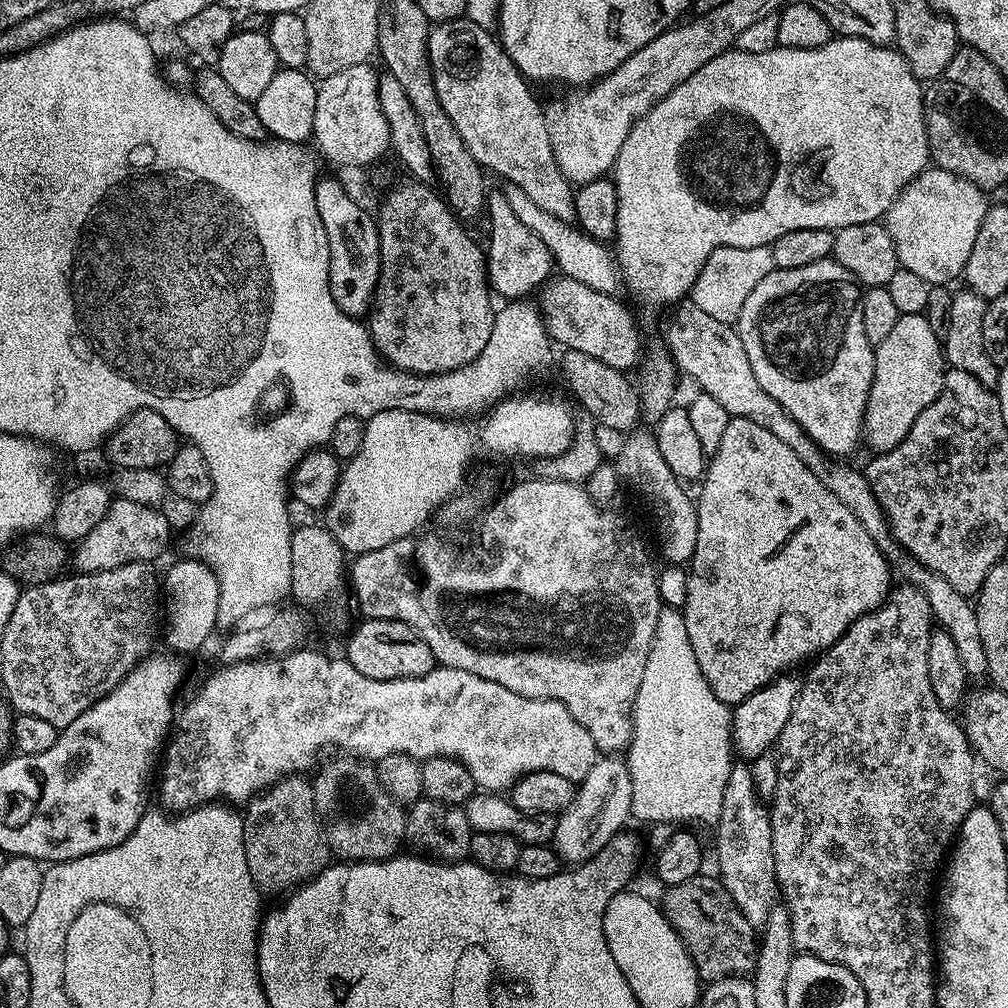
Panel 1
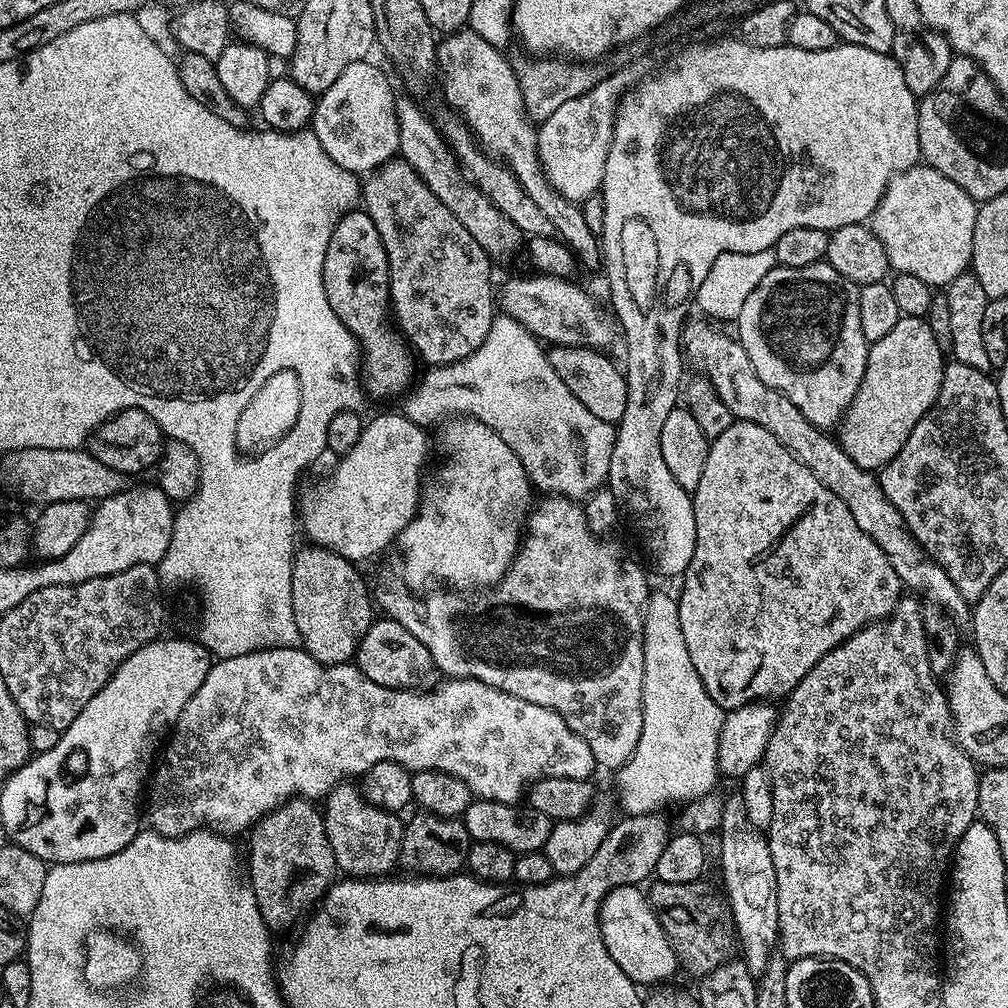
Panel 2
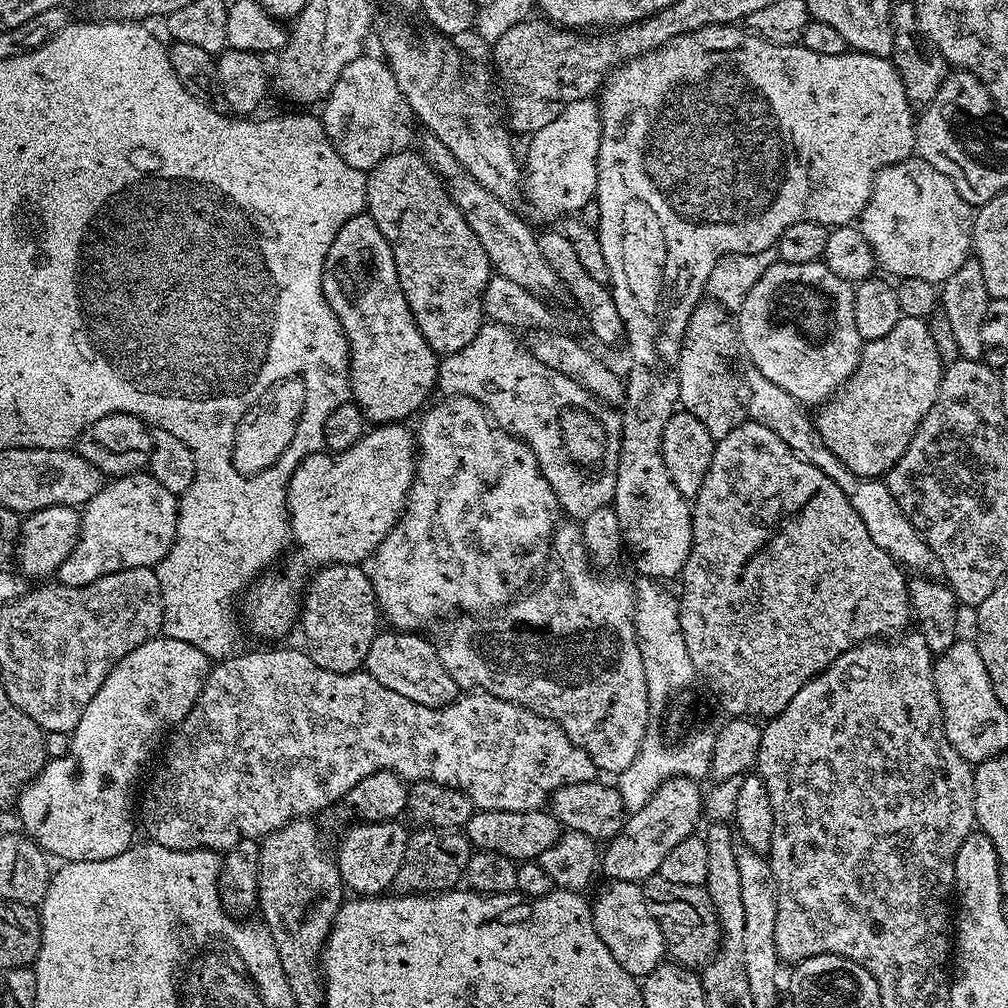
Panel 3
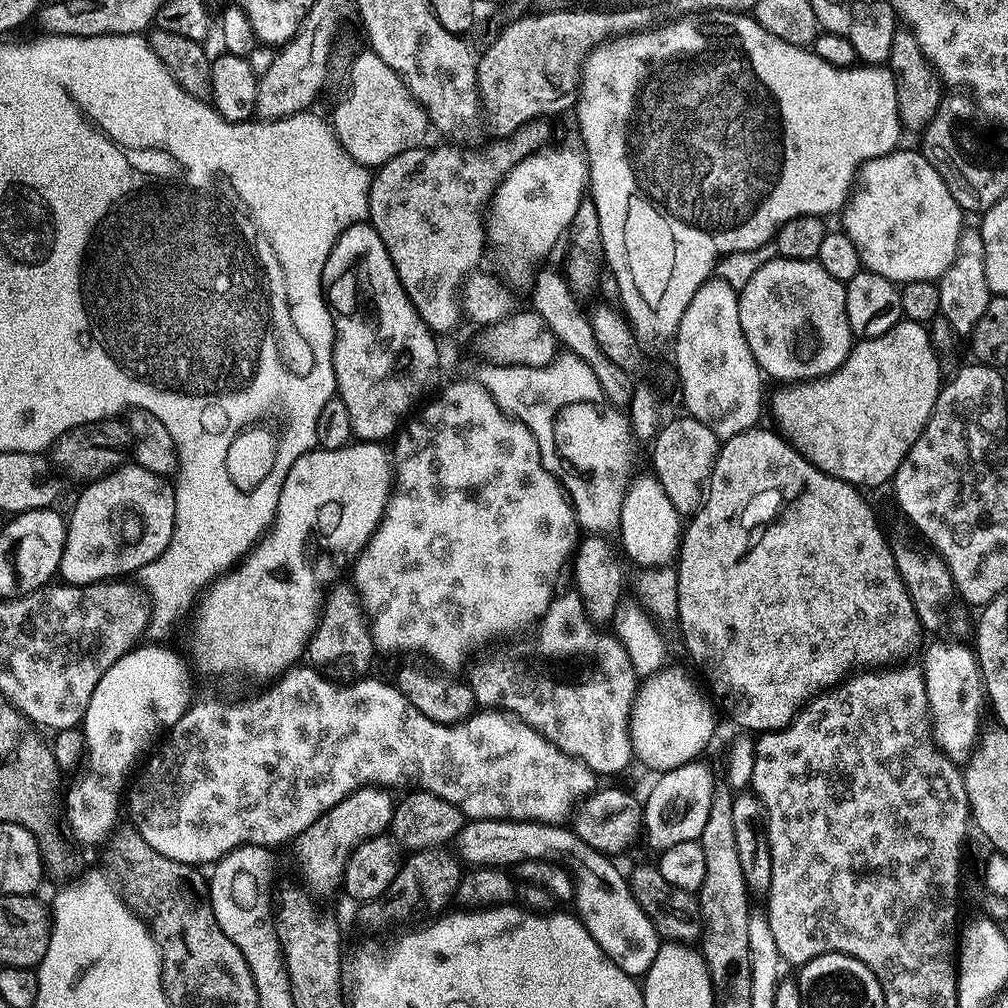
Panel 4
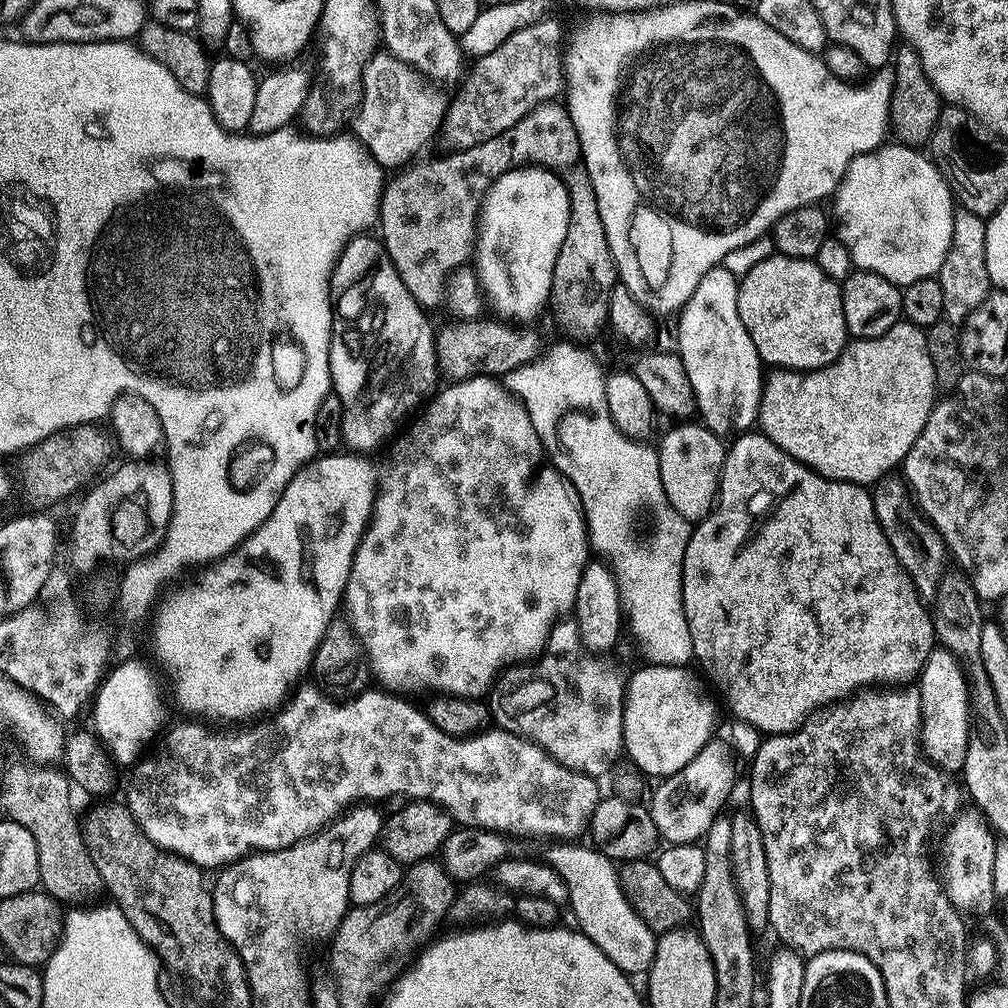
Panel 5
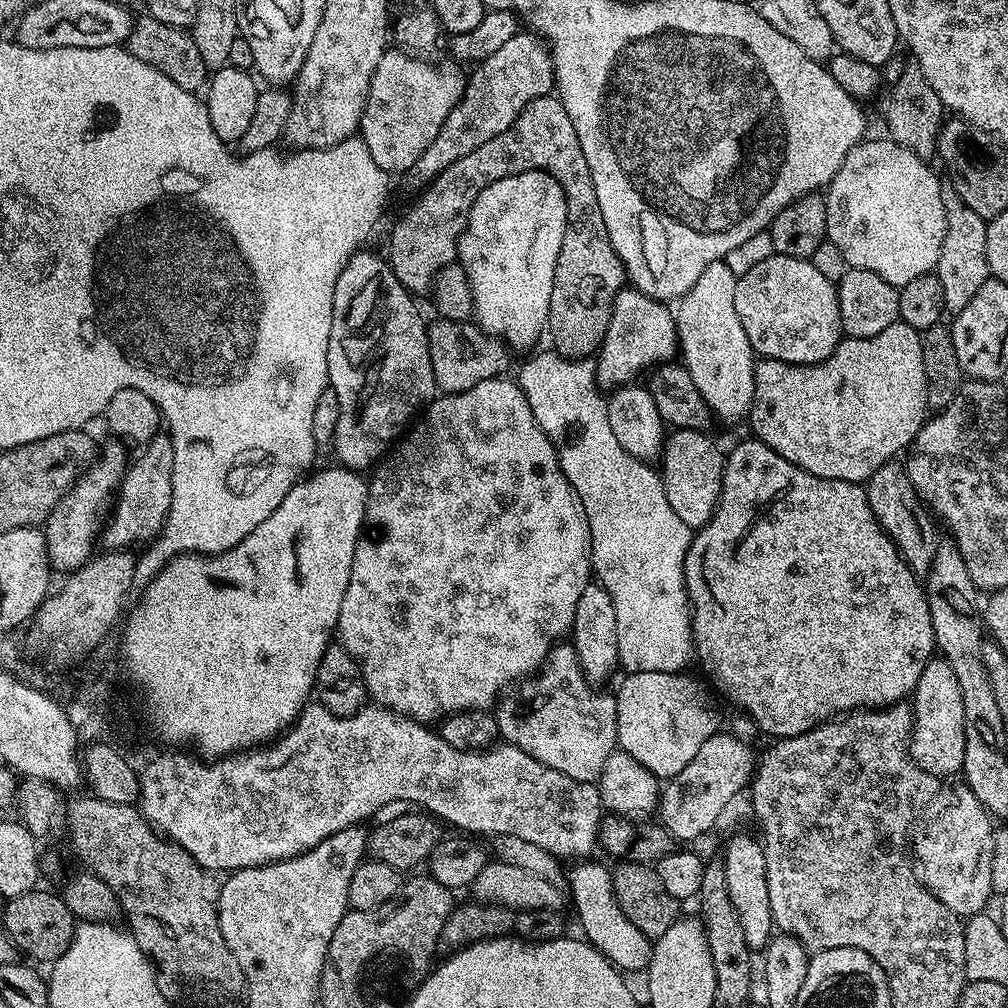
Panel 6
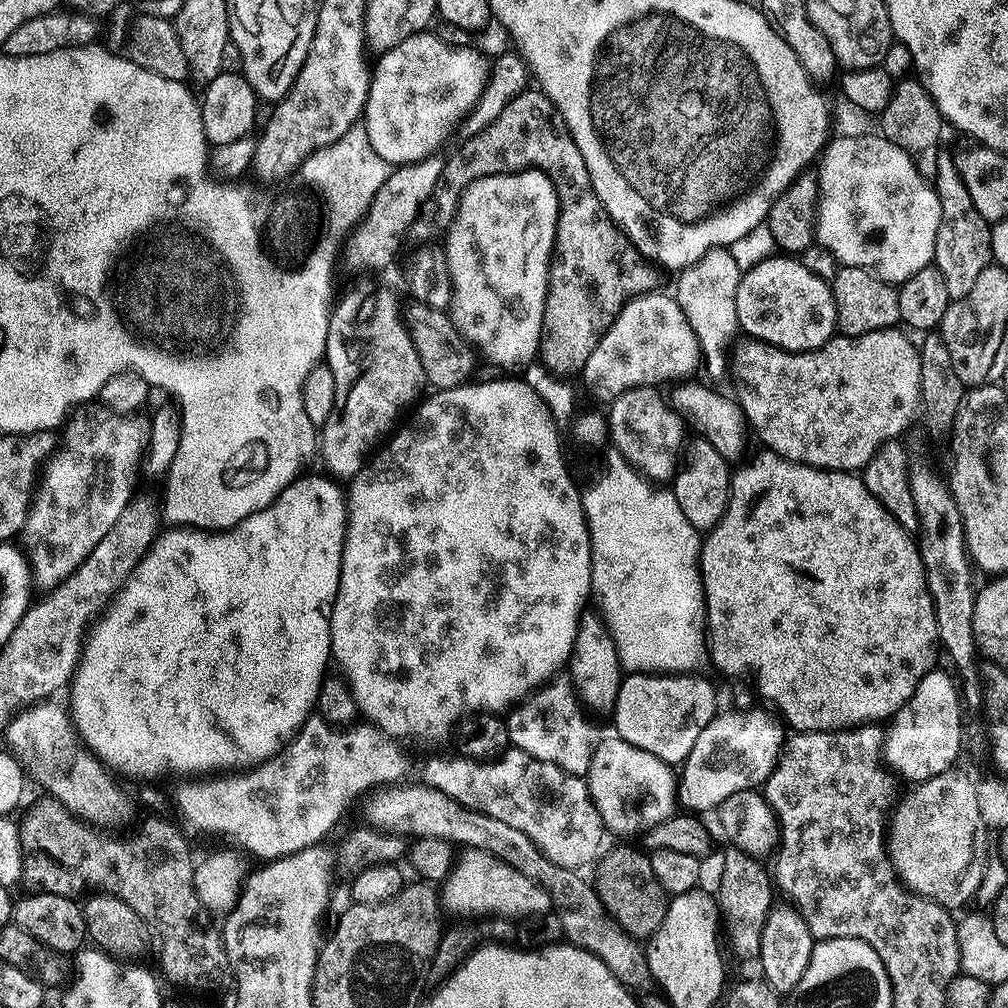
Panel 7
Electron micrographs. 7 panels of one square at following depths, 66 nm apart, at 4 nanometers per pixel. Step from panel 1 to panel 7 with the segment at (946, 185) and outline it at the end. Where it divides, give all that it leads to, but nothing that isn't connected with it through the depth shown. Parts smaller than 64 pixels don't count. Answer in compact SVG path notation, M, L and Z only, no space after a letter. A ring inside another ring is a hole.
M882 134L875 135L840 136L837 140L835 137L825 147L818 164L820 201L816 207L815 243L830 250L837 265L865 268L879 280L899 286L918 274L918 270L933 263L942 206L929 177L923 176L916 169L916 163L897 144L890 142Z

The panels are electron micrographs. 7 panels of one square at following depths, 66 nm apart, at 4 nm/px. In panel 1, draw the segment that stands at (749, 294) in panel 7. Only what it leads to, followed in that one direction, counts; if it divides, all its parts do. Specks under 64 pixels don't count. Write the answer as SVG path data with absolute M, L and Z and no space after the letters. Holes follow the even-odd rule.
M831 258L822 262L810 262L810 266L775 267L770 274L766 274L766 278L762 278L762 282L758 282L758 286L754 286L754 290L750 290L750 298L746 298L746 303L742 305L742 314L734 325L740 334L742 345L746 346L746 358L750 358L750 370L754 370L754 378L758 378L758 386L762 386L762 390L766 390L766 394L770 394L770 398L774 398L774 402L778 402L778 406L782 406L786 410L786 414L790 414L790 418L794 418L794 422L798 422L798 426L818 445L821 452L832 458L848 458L856 447L861 447L864 411L874 378L876 354L873 344L868 341L862 330L861 295L861 285L852 277L850 270L846 270L846 266L842 266Z

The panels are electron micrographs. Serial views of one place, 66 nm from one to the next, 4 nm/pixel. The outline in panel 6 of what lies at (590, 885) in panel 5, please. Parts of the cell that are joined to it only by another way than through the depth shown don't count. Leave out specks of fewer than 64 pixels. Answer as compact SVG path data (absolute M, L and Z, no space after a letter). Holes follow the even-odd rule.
M584 858L566 872L566 888L570 893L570 904L576 907L576 916L584 927L583 935L593 948L597 948L617 969L643 973L652 960L653 941L626 918L612 889L612 872L602 865L595 864L595 859ZM569 888L569 889L568 889ZM572 891L572 896L571 892ZM625 968L625 969L624 969ZM628 971L628 972L627 972Z

